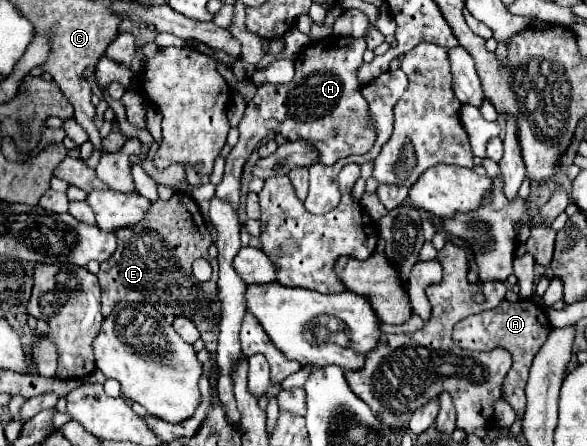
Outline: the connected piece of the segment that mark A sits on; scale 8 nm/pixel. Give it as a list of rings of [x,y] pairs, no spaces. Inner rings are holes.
[[[503,300],[497,308],[493,310],[483,310],[481,314],[467,316],[459,324],[455,324],[453,329],[453,341],[455,346],[470,350],[479,351],[483,345],[483,351],[490,351],[497,348],[505,348],[513,354],[513,366],[503,382],[503,398],[509,398],[509,404],[517,410],[519,416],[523,416],[525,410],[525,384],[529,376],[531,362],[539,348],[545,344],[547,334],[549,334],[549,324],[547,316],[541,310],[541,320],[539,320],[539,308],[533,300],[519,300],[515,304]]]

